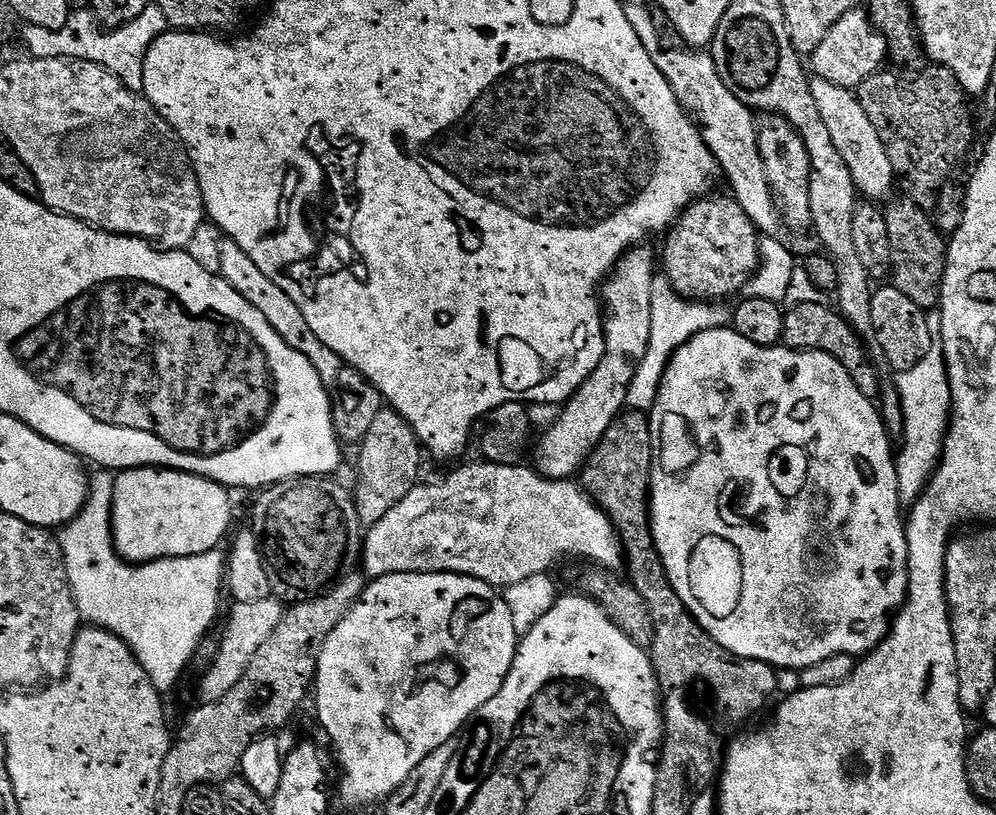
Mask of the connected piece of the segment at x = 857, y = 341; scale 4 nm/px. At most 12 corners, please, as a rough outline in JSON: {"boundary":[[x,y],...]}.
{"boundary":[[827,303],[784,313],[783,347],[830,354],[867,400],[882,391],[861,337]]}

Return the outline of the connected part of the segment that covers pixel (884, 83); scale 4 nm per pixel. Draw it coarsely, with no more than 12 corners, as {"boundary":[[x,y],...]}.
{"boundary":[[950,70],[860,84],[899,191],[937,207],[972,144]]}

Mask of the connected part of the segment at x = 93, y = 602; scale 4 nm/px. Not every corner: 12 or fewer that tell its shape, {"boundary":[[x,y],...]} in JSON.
{"boundary":[[114,476],[59,529],[81,621],[169,694],[212,628],[220,548],[129,564]]}

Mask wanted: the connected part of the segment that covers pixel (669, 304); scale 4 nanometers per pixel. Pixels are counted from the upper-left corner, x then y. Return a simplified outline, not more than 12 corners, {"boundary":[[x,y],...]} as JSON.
{"boundary":[[652,283],[650,344],[627,407],[654,406],[670,358],[690,338],[725,323],[723,307],[683,300]]}

